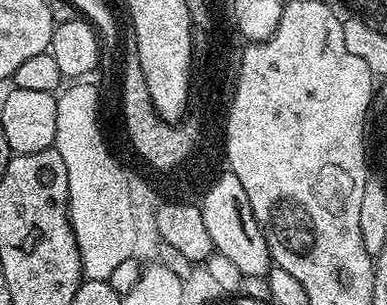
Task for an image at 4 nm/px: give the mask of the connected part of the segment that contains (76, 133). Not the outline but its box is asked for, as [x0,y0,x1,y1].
[53,83,135,281]

